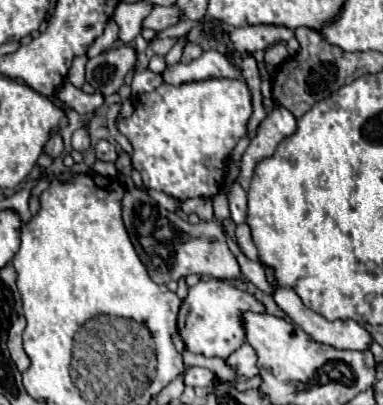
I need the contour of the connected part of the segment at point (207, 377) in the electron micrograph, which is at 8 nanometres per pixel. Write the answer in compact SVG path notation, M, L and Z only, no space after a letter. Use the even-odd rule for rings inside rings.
M192 366L184 372L184 384L186 386L208 386L214 382L214 374L206 368L198 368L198 366Z

